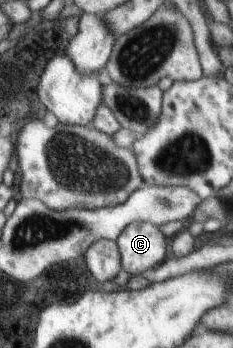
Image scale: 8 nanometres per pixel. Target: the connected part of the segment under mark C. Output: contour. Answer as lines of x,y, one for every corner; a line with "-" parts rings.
134,222
116,238
122,269
140,275
147,268
160,265
167,256
165,235
152,222

